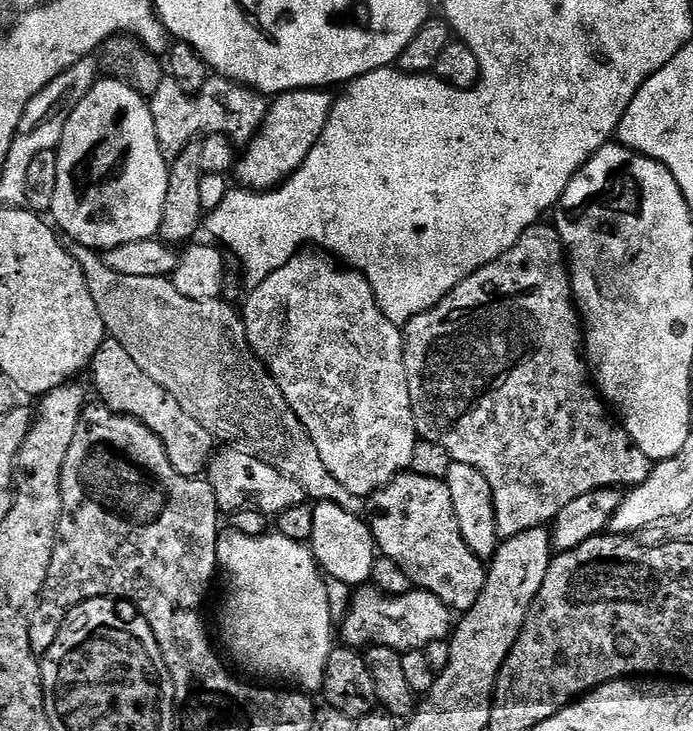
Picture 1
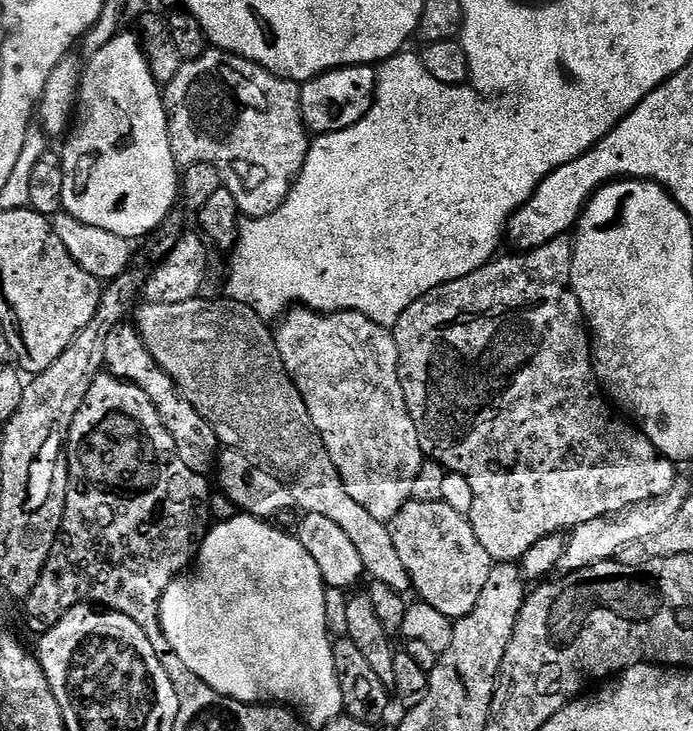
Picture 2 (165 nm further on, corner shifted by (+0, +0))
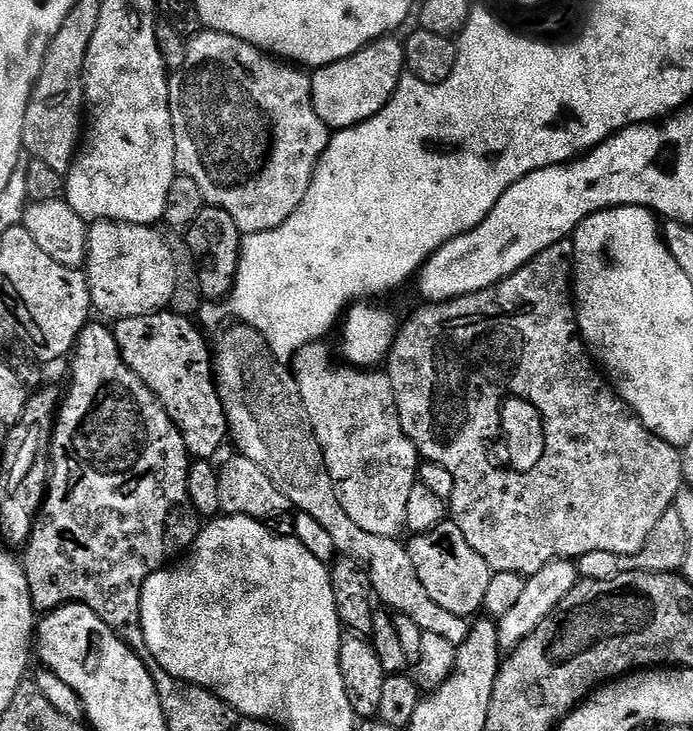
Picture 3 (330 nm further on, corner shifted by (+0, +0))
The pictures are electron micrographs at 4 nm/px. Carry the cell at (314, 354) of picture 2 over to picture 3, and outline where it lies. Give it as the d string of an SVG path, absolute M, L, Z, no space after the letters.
M313 342L302 346L302 350L298 350L298 354L290 362L293 376L298 382L298 390L302 394L302 402L306 406L306 414L310 414L310 422L314 434L320 443L320 449L324 455L324 461L328 467L328 473L332 479L332 485L336 491L338 502L342 502L342 510L346 510L346 514L350 514L350 518L358 526L362 526L362 530L370 530L370 534L378 534L379 536L399 537L406 528L406 501L410 498L410 490L418 482L418 453L416 447L410 442L410 438L402 430L402 422L398 418L398 410L396 409L396 399L394 398L394 390L390 386L390 378L387 371L384 370L365 370L355 366L349 366L347 363L339 362L335 364L332 361L332 352L327 348L327 343Z

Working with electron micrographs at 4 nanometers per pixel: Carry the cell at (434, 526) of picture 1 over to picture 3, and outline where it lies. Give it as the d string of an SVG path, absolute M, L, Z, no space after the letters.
M451 522L434 526L434 530L413 535L411 539L406 544L410 562L414 562L418 582L426 586L426 594L430 594L430 598L434 598L442 610L450 610L450 614L475 617L475 612L483 609L486 589L490 587L490 578L494 574L486 558L482 558L482 554L478 554L478 550L466 542L466 534L462 534L462 530Z

